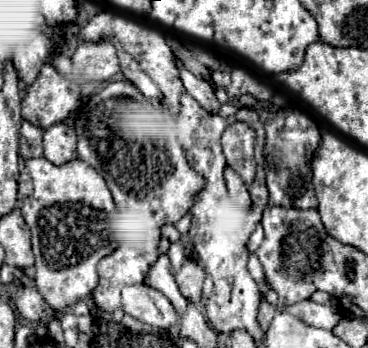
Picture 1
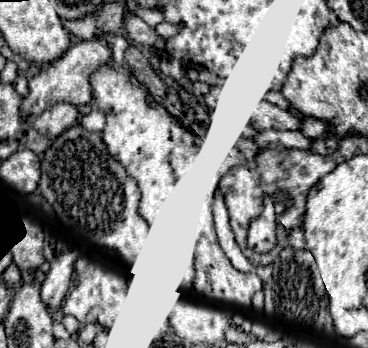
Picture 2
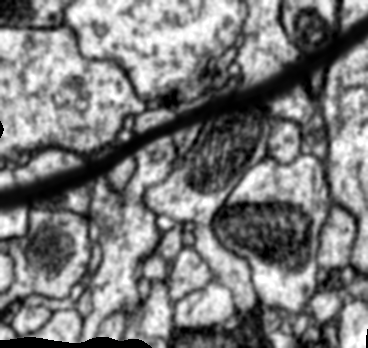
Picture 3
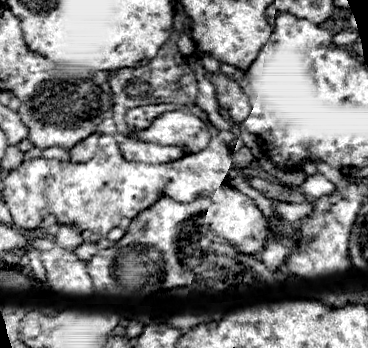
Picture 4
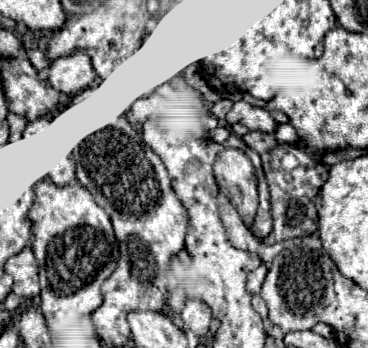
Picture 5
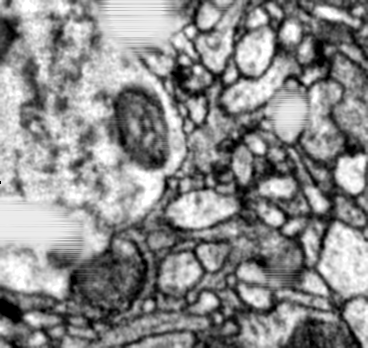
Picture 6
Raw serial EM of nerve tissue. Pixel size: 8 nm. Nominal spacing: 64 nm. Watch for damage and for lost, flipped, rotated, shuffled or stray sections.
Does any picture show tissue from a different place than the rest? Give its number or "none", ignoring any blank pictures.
6

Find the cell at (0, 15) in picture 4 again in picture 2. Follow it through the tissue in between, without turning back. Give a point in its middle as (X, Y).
(294, 311)

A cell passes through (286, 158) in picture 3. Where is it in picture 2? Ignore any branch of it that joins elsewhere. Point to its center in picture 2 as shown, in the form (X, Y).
(23, 173)

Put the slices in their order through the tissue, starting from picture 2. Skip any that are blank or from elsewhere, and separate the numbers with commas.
2, 4, 5, 1, 3

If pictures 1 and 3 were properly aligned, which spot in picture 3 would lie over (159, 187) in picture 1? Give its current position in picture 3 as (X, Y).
(193, 191)

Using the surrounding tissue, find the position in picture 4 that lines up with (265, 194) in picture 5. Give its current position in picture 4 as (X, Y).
(161, 111)

